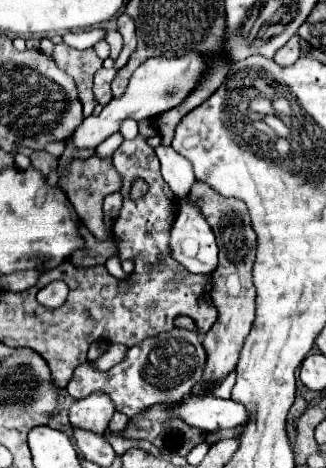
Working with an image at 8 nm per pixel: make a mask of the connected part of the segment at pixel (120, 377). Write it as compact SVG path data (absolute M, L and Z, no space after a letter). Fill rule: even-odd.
M172 328L166 334L158 334L154 338L146 338L138 346L128 348L124 360L110 368L108 372L98 372L90 362L80 364L74 370L74 376L66 388L66 392L80 400L90 396L92 392L106 392L114 404L116 411L134 418L148 410L148 406L162 402L176 402L192 392L192 386L202 380L202 370L206 366L206 350L198 340L198 332Z

